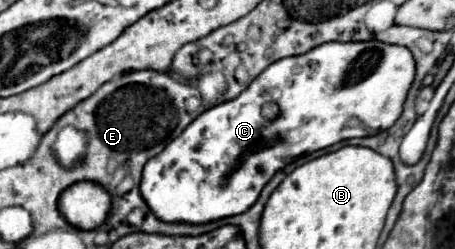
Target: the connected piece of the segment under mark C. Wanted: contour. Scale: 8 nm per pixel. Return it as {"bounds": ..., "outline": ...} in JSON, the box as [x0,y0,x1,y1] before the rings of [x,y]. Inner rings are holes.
{"bounds":[139,40,415,224],"outline":[[[367,40],[367,42],[327,42],[327,44],[321,44],[321,46],[305,52],[305,54],[301,54],[301,56],[291,56],[291,58],[277,60],[269,68],[265,68],[235,100],[229,100],[229,102],[223,102],[223,104],[217,104],[217,106],[205,110],[173,142],[169,142],[169,146],[165,146],[165,150],[159,156],[151,158],[145,164],[145,168],[143,168],[139,192],[141,192],[143,200],[147,202],[149,210],[153,210],[153,214],[159,220],[163,220],[163,222],[207,224],[207,222],[215,222],[215,220],[229,218],[229,216],[235,216],[235,214],[243,214],[245,210],[249,210],[255,204],[255,200],[259,198],[263,186],[275,176],[275,172],[283,170],[295,158],[299,158],[303,154],[311,154],[311,152],[323,150],[323,148],[329,148],[329,146],[333,146],[337,142],[343,142],[343,140],[349,140],[349,138],[373,136],[379,130],[387,130],[389,126],[393,126],[397,122],[397,118],[401,116],[405,98],[407,98],[407,92],[409,92],[413,80],[415,80],[415,60],[413,60],[411,50],[405,48],[405,46],[385,44],[385,42],[379,42],[379,40]],[[267,104],[275,104],[277,106],[277,114],[275,116],[263,114],[263,108]]]}

